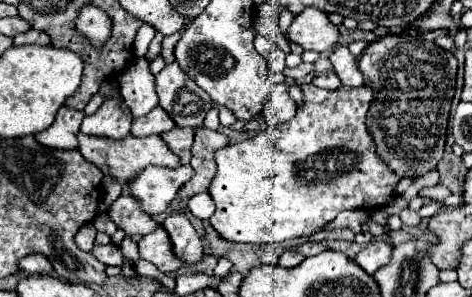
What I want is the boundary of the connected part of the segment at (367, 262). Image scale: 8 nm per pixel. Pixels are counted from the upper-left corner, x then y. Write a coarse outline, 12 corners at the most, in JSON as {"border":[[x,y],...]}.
{"border":[[386,241],[366,245],[352,261],[374,275],[392,257]]}

